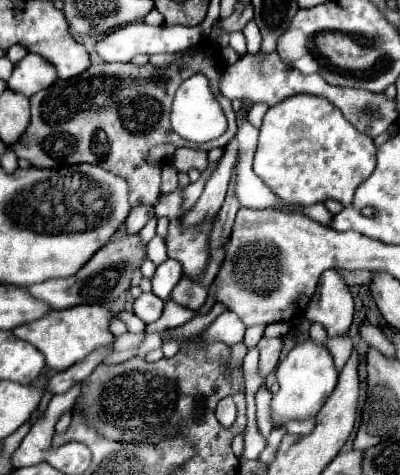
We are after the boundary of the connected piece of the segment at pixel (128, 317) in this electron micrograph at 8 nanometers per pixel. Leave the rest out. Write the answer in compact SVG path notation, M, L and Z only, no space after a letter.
M123 310L123 312L117 314L117 318L127 326L129 332L141 332L141 330L145 330L145 324L143 324L133 312L125 312L125 310Z

